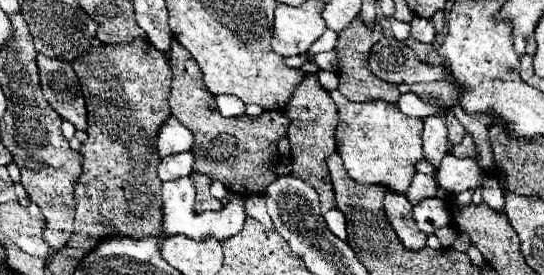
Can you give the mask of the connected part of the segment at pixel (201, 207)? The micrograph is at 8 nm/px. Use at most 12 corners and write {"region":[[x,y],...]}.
{"region":[[190,175],[196,185],[196,211],[218,211],[222,203],[210,195],[210,181]]}

